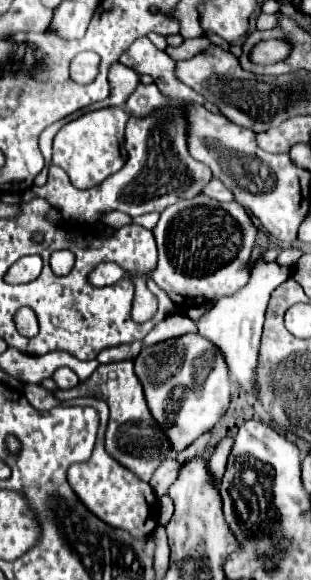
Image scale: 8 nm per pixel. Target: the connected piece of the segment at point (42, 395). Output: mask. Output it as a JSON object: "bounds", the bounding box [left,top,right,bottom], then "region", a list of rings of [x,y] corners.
{"bounds":[23,385,157,537],"region":[[[25,385],[23,387],[25,397],[29,399],[29,403],[33,403],[35,409],[51,409],[53,405],[89,405],[93,409],[97,409],[99,413],[99,433],[97,433],[97,443],[95,443],[95,451],[89,457],[89,461],[85,463],[73,463],[67,471],[67,481],[71,485],[71,489],[75,491],[75,495],[85,503],[85,507],[95,513],[101,521],[109,523],[111,527],[117,529],[125,529],[129,531],[133,537],[147,537],[153,533],[153,529],[157,527],[157,517],[153,519],[151,511],[157,507],[157,497],[149,483],[143,483],[141,479],[137,479],[135,475],[129,475],[129,471],[125,467],[121,467],[115,459],[111,459],[105,453],[103,447],[103,439],[105,439],[105,427],[107,427],[107,419],[109,419],[109,407],[105,401],[95,399],[95,403],[87,403],[87,397],[79,397],[73,401],[59,401],[51,391],[47,391],[41,385]]]}

